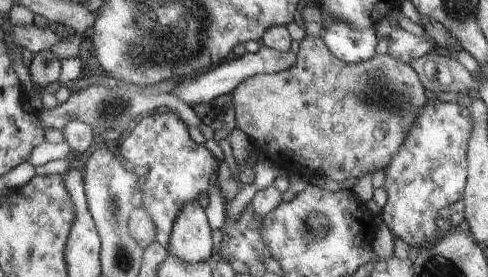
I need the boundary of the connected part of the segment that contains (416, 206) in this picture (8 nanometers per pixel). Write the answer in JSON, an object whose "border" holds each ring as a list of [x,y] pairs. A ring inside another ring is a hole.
{"border":[[[427,102],[425,112],[417,116],[405,146],[397,152],[397,158],[385,168],[383,188],[387,190],[387,204],[381,210],[381,222],[391,236],[401,238],[409,248],[419,246],[437,234],[433,224],[439,208],[463,198],[465,176],[469,176],[469,164],[465,164],[465,142],[469,142],[469,110],[459,104]]]}

